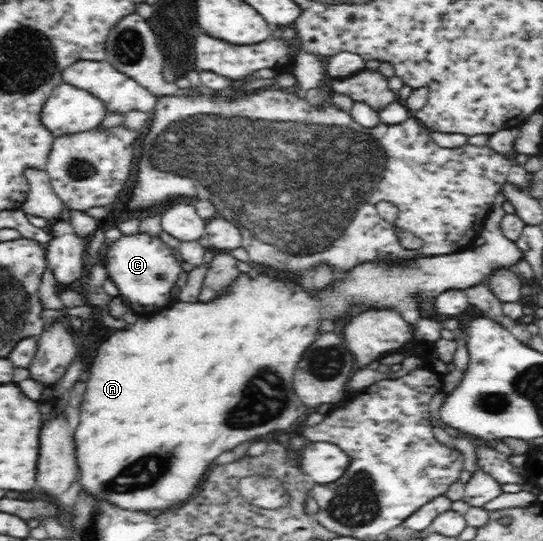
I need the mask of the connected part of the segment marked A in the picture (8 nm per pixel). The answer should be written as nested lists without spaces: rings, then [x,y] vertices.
[[[501,186],[501,190],[497,193],[495,202],[481,228],[481,233],[484,234],[486,241],[484,245],[477,247],[478,251],[469,250],[445,256],[414,255],[409,256],[409,258],[396,257],[391,260],[387,258],[367,260],[367,262],[355,264],[355,268],[347,269],[345,274],[342,273],[339,276],[339,280],[333,280],[329,286],[325,286],[325,290],[315,290],[315,292],[303,290],[295,282],[289,282],[287,278],[279,278],[279,276],[273,276],[273,274],[267,274],[267,272],[259,272],[255,276],[240,272],[239,276],[235,276],[233,283],[223,288],[213,300],[197,302],[173,301],[173,306],[163,308],[161,314],[155,312],[151,315],[139,316],[136,322],[127,329],[121,329],[113,333],[107,339],[107,342],[99,347],[97,358],[93,360],[93,366],[89,370],[91,374],[89,374],[87,392],[85,392],[83,404],[81,404],[81,420],[74,434],[76,457],[79,462],[79,468],[82,471],[81,480],[77,484],[78,488],[87,488],[87,491],[95,494],[97,498],[109,500],[131,510],[147,511],[159,508],[163,512],[165,508],[173,508],[175,505],[185,502],[196,490],[196,485],[200,482],[209,464],[220,454],[239,446],[239,444],[243,444],[243,442],[247,442],[247,440],[255,440],[259,436],[265,436],[265,434],[275,432],[275,430],[285,430],[299,416],[307,414],[307,408],[301,404],[301,400],[297,398],[297,394],[293,390],[293,374],[299,364],[299,360],[307,352],[307,348],[315,342],[315,334],[317,332],[321,334],[321,332],[325,331],[324,326],[321,326],[321,320],[347,320],[347,318],[351,320],[359,312],[375,310],[393,311],[407,322],[417,322],[421,317],[427,316],[426,308],[438,294],[448,290],[461,290],[474,286],[476,283],[485,282],[485,278],[491,268],[509,266],[509,264],[513,266],[522,259],[519,247],[504,235],[502,229],[502,220],[507,214],[502,206],[507,200],[504,186]]]

